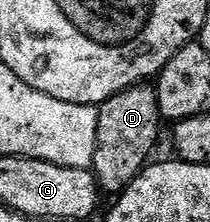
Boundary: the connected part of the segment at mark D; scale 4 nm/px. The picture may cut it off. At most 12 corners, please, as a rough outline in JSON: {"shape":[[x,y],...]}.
{"shape":[[129,87],[99,104],[90,167],[121,194],[158,141],[157,92]]}

